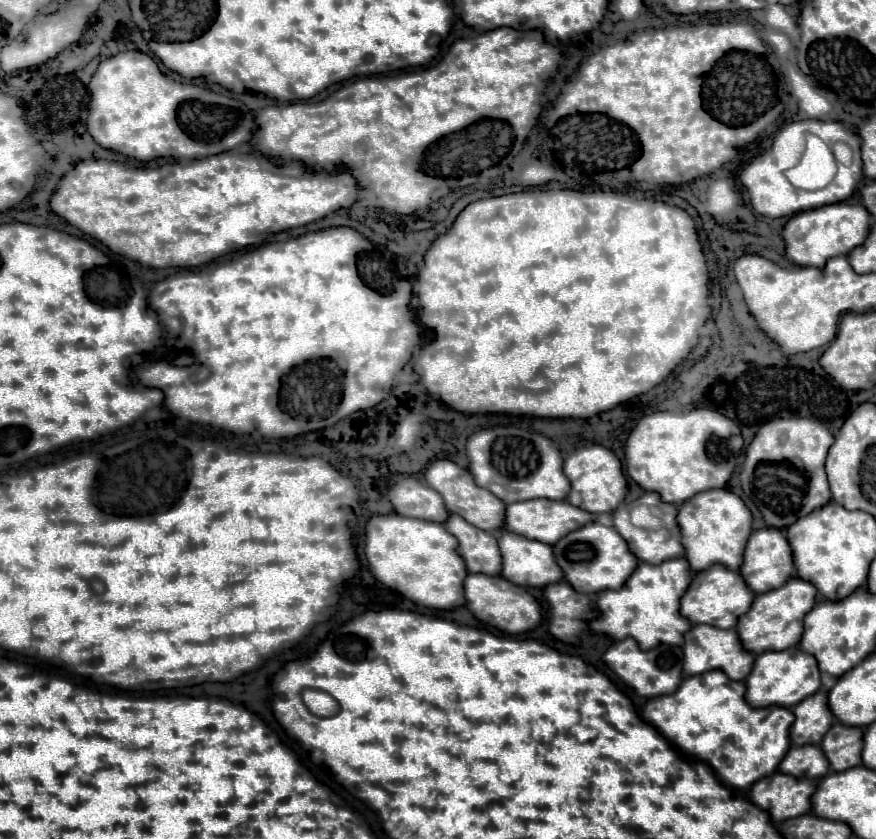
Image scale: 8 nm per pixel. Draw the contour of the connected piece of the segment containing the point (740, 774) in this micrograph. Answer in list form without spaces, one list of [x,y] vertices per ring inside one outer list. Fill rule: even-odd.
[[[710,670],[684,678],[680,688],[668,696],[650,698],[642,718],[682,752],[710,764],[720,782],[746,790],[778,770],[778,764],[790,750],[788,732],[794,716],[790,708],[782,706],[754,708],[746,702],[744,694],[746,682],[730,680],[722,670]]]

